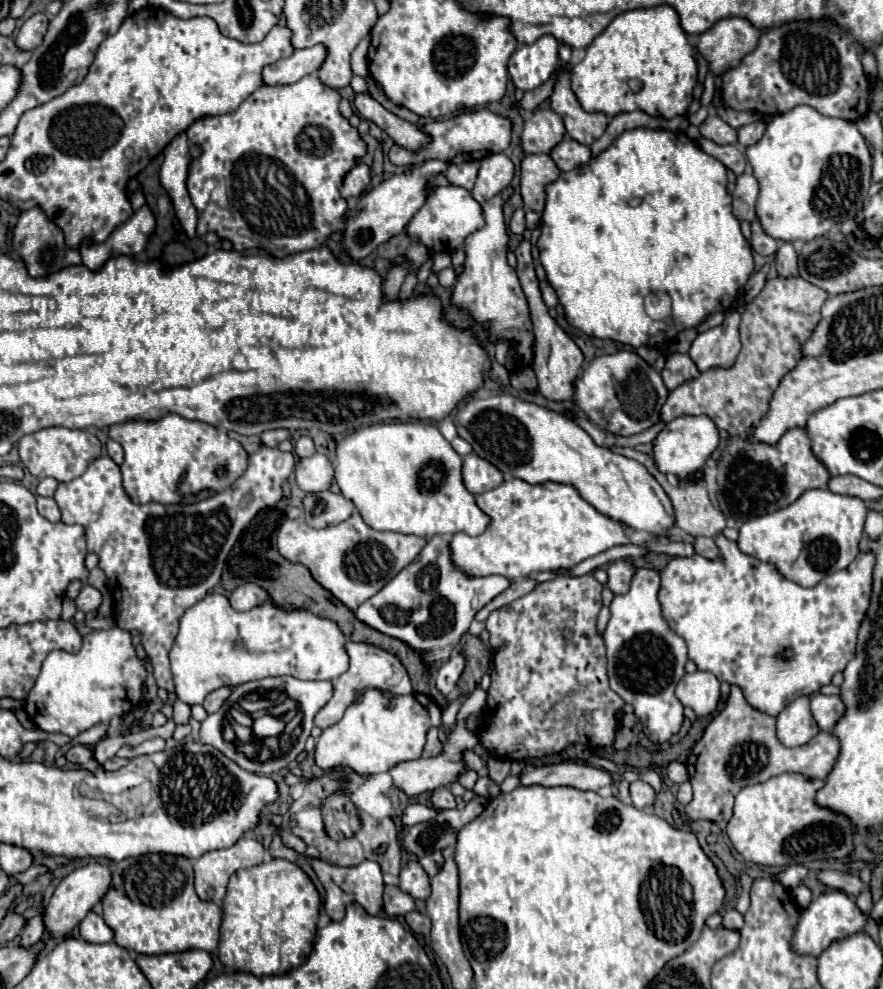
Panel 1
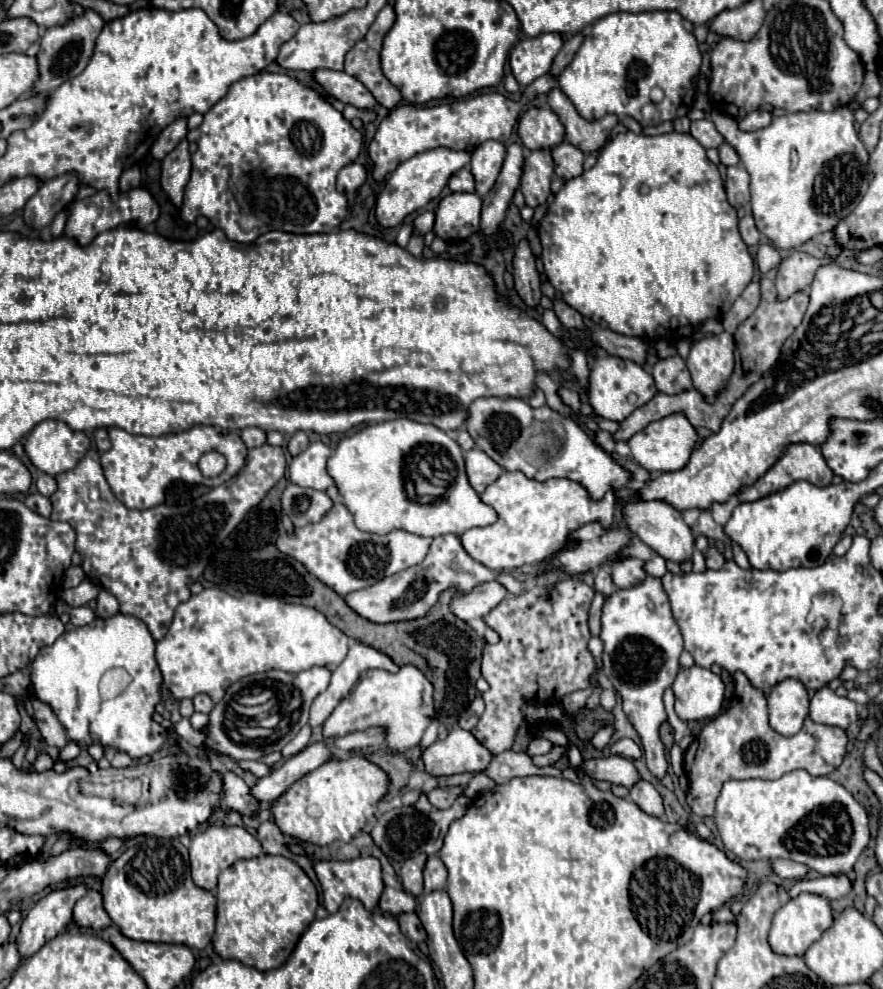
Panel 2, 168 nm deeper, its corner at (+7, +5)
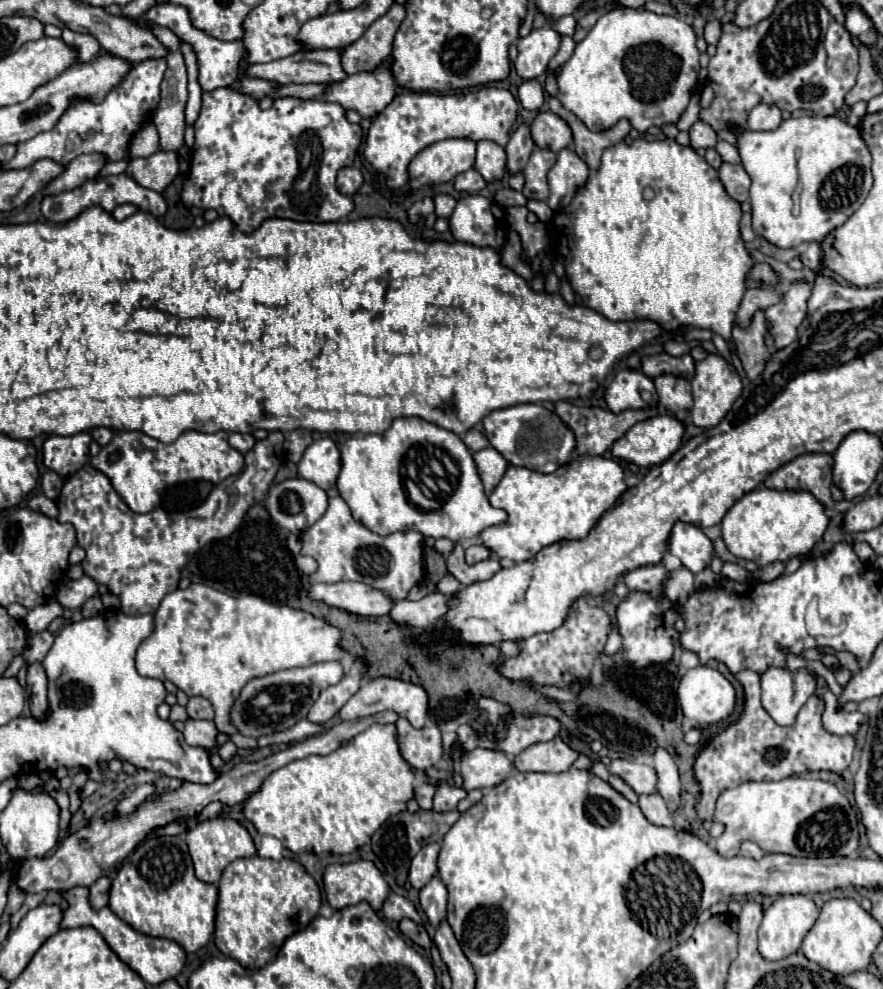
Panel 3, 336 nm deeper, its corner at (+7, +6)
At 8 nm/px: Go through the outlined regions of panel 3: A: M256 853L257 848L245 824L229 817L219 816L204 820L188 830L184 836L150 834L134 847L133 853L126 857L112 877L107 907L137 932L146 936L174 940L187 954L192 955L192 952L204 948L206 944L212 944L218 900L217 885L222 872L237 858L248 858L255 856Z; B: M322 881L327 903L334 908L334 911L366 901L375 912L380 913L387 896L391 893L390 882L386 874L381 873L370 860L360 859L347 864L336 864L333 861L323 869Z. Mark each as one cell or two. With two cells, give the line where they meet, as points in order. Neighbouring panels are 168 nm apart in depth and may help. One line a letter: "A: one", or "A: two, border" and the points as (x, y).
A: two, border (184, 836), (183, 838), (194, 868), (194, 874), (201, 881), (216, 885)
B: one

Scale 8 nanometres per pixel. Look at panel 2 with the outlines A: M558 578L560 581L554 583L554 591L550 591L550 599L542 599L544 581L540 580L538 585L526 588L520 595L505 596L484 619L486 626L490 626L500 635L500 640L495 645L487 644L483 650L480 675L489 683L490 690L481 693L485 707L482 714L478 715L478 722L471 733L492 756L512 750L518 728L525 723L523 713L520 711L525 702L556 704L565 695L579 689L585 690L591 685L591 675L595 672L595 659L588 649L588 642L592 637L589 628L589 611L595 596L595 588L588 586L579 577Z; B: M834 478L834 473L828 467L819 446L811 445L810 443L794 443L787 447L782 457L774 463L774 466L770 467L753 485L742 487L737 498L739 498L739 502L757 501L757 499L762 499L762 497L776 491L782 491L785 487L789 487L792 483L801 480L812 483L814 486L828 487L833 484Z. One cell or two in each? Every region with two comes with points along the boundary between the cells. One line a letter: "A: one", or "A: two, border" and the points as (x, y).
A: one
B: one

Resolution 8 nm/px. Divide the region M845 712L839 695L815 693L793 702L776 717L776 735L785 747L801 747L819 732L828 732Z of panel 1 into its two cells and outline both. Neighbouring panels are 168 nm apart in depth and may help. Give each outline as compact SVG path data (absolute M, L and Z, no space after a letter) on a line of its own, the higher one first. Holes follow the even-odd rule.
M815 693L810 696L810 709L813 719L823 732L830 733L845 712L845 705L839 695Z
M803 696L793 702L776 717L776 735L785 747L801 747L809 743L822 730L813 719L810 697Z

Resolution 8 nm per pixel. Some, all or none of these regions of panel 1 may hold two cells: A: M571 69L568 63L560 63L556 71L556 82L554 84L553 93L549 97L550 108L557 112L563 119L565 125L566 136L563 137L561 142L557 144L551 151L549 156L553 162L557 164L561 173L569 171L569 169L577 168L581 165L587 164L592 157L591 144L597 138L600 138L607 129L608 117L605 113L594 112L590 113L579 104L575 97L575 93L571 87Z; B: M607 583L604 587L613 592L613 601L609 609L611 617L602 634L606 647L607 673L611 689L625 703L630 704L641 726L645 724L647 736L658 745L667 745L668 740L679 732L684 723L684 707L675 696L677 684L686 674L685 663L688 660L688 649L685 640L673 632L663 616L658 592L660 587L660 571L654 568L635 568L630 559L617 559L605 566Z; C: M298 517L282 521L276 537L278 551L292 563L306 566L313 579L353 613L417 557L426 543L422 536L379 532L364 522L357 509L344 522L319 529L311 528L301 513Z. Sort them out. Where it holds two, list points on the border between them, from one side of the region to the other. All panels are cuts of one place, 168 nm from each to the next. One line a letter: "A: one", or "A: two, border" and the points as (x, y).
A: two, border (566, 135), (568, 134), (589, 147)
B: two, border (636, 568), (629, 581), (628, 589), (624, 593), (614, 595)
C: one

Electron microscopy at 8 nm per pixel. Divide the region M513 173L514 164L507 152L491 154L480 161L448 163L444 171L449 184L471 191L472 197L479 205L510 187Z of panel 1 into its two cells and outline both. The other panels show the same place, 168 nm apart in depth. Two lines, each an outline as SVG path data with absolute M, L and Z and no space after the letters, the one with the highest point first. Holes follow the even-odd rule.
M496 153L480 159L480 168L470 190L472 197L482 205L497 194L502 194L511 185L513 180L514 164L509 154Z
M468 160L461 163L448 163L446 171L444 171L449 184L452 186L462 186L467 190L471 190L474 186L474 181L478 175L480 161Z

